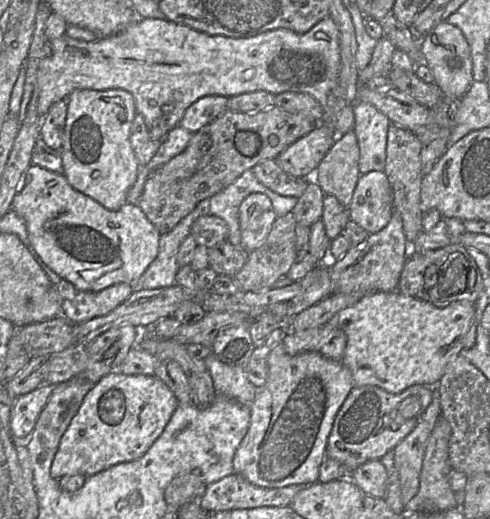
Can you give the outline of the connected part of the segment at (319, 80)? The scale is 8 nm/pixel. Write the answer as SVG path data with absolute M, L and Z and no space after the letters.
M327 16L316 23L309 31L305 33L297 33L287 28L277 28L265 31L258 35L247 38L232 38L224 35L209 35L204 32L197 31L188 26L171 22L167 19L150 19L140 18L136 22L127 26L124 30L105 38L99 38L94 41L82 41L69 37L67 34L50 42L51 54L44 57L38 67L37 82L39 89L39 114L45 117L52 104L57 101L67 99L75 90L92 89L92 90L108 90L123 89L128 91L134 97L137 113L141 113L144 117L146 126L148 127L151 137L154 140L162 142L168 132L179 126L179 123L188 107L194 102L205 96L225 96L233 97L244 93L255 91L267 91L274 95L283 92L306 93L314 97L323 108L327 106L327 98L330 93L334 93L334 87L340 72L340 32L333 19Z

